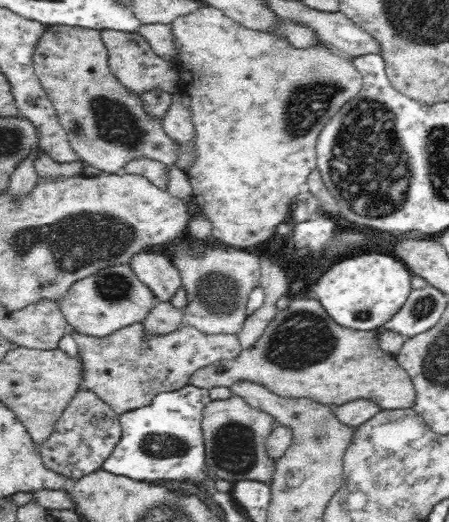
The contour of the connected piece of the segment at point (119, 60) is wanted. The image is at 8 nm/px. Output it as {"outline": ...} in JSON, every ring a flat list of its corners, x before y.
{"outline":[[104,29,102,31,102,41,108,47,110,71,122,81,124,87,132,89,138,95,142,95,142,93,146,93,150,89,156,89,156,87,160,87,164,91,170,91,170,93,178,91,180,73,176,71,176,65,166,61,166,59,162,59,160,55,156,55,156,51,150,47,146,37,142,37,140,33]]}

